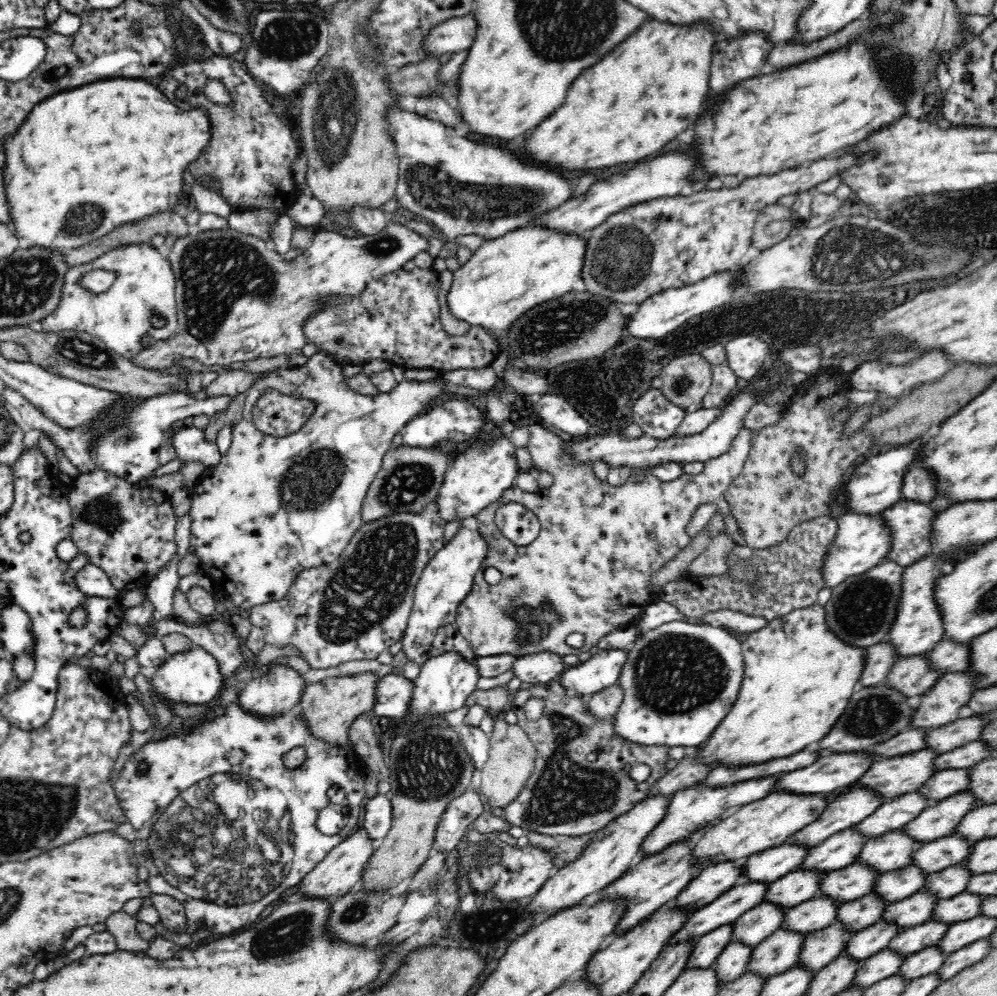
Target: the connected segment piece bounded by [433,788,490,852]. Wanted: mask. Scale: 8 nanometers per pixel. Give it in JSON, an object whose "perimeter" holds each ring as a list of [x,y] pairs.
{"perimeter":[[[464,791],[464,794],[453,798],[436,829],[434,850],[454,851],[462,839],[466,839],[469,827],[475,823],[489,807],[478,791]]]}

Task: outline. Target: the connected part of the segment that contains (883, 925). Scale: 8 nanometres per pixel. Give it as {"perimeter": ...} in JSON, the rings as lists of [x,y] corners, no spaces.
{"perimeter":[[[882,918],[874,924],[856,931],[850,936],[844,954],[852,958],[852,961],[866,960],[869,956],[888,948],[890,942],[901,933],[904,928],[898,924],[888,922]]]}

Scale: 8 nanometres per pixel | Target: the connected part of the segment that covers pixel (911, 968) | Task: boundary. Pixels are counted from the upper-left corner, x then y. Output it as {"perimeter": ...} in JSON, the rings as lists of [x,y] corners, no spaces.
{"perimeter":[[[940,945],[924,948],[924,950],[905,958],[902,969],[900,969],[900,975],[904,975],[904,979],[912,980],[919,976],[939,972],[938,970],[944,966],[947,955]]]}

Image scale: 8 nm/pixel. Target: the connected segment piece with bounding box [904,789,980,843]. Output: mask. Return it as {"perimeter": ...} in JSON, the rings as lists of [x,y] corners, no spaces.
{"perimeter":[[[966,789],[926,808],[918,818],[906,825],[904,830],[917,842],[927,843],[956,833],[956,828],[960,827],[966,814],[978,807],[980,801],[972,791]]]}

